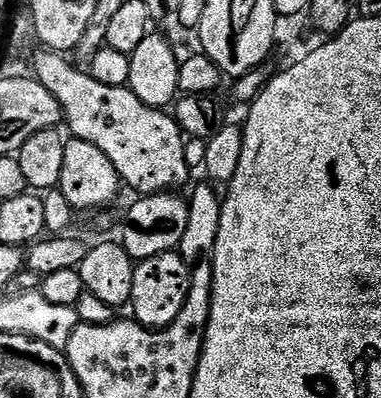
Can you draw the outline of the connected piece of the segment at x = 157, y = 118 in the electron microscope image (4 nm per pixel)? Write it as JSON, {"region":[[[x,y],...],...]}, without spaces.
{"region":[[[39,50],[33,57],[35,57],[34,79],[43,83],[45,90],[49,90],[49,94],[53,94],[57,102],[61,102],[66,127],[71,127],[70,135],[76,140],[93,142],[93,146],[97,146],[97,150],[101,150],[105,158],[113,162],[120,181],[126,187],[128,184],[139,196],[155,196],[158,192],[179,190],[179,187],[186,182],[189,169],[185,162],[185,137],[174,115],[168,114],[162,108],[145,106],[145,102],[141,102],[141,98],[133,95],[128,87],[104,86],[91,77],[90,71],[83,69],[82,72],[81,69],[74,68],[67,61],[66,55],[50,50]]]}

